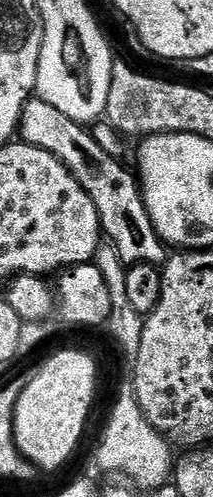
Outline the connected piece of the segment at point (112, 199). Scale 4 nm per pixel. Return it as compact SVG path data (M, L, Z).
M32 97L23 106L17 135L22 142L53 153L77 177L85 193L89 193L93 205L97 205L103 234L110 246L115 247L126 268L137 265L162 268L166 264L169 248L149 217L138 178L132 172L130 175L120 160L109 157L109 153L105 153L105 149L97 145L94 134L86 126L65 117L65 114L48 102Z

